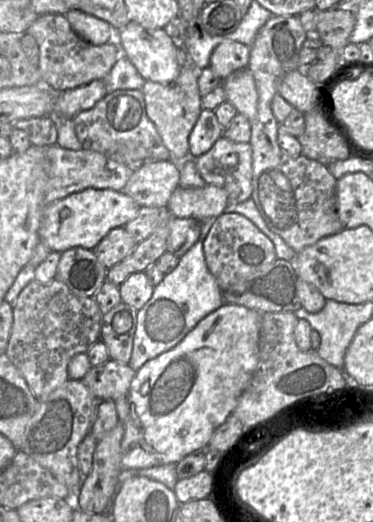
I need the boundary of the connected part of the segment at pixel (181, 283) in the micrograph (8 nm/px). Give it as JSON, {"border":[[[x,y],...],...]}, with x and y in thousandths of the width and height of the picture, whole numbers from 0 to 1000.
{"border":[[[576,420],[536,425],[528,464],[483,492],[475,511],[413,552],[399,577],[367,600],[357,670],[343,699],[367,713],[391,693],[466,667],[558,602],[601,582],[595,556],[558,517],[544,466]]]}

